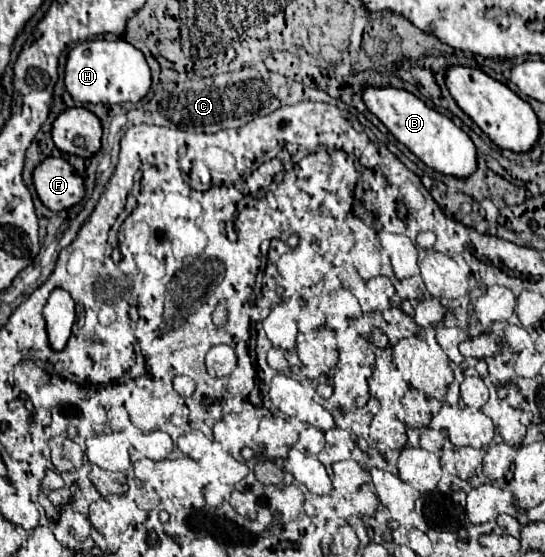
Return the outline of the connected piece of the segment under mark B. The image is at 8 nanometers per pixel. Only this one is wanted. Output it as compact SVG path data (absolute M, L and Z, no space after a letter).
M363 86L363 102L399 142L403 142L419 160L423 160L433 170L457 178L465 178L475 170L477 154L471 138L461 128L457 128L451 118L429 108L415 94L395 86Z

